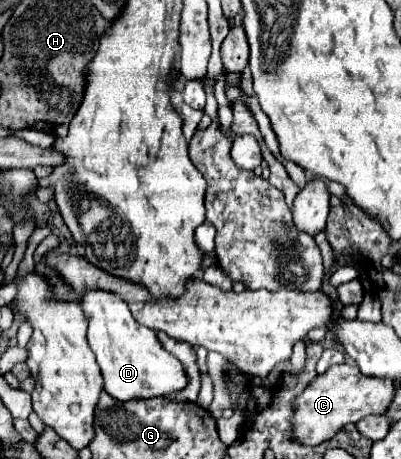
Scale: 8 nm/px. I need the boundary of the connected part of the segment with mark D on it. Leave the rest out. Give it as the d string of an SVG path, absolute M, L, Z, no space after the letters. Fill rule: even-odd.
M93 291L81 299L81 307L89 321L87 339L91 351L97 357L105 379L105 391L117 401L139 401L151 397L163 397L187 387L189 377L185 367L177 357L167 353L159 343L157 335L139 325L125 301L121 301L115 293Z

